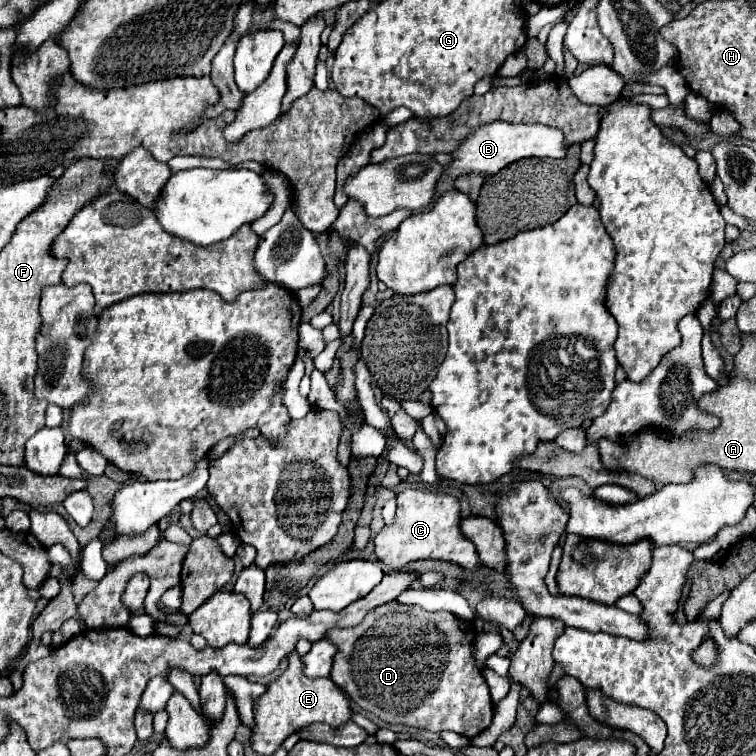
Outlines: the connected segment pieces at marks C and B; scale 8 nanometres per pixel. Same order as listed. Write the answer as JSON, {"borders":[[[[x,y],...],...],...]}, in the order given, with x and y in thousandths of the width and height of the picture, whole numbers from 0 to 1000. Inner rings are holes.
{"borders":[[[[537,646],[524,656],[524,661],[526,675],[521,690],[508,696],[508,701],[495,712],[500,741],[519,749],[519,754],[532,754],[537,746],[550,741],[590,741],[624,757],[638,749],[627,720],[608,701],[611,669],[603,656],[574,648]]],[[[651,161],[638,169],[632,169],[627,177],[622,177],[614,190],[598,201],[601,214],[587,220],[587,233],[614,233],[624,228],[635,230],[656,230],[667,220],[690,212],[690,209],[743,209],[749,206],[751,190],[746,188],[746,180],[738,169],[717,167],[717,164],[672,164],[672,161]]]]}

